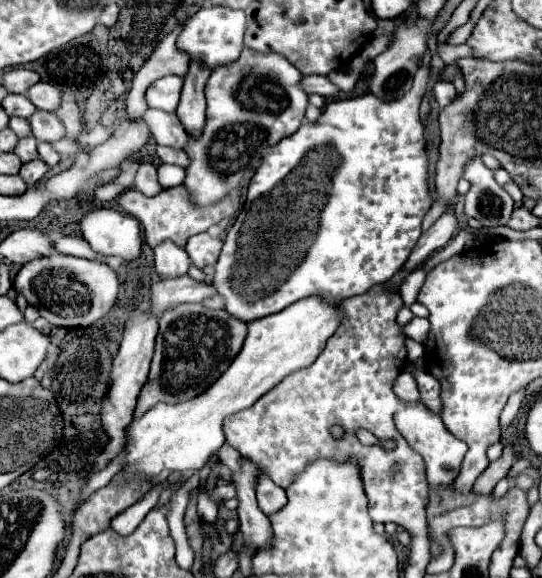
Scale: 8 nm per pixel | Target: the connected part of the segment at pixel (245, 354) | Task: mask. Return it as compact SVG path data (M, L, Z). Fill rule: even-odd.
M320 296L298 300L274 316L252 320L248 324L248 336L240 354L206 392L178 404L160 402L142 418L134 418L130 424L130 444L124 468L144 472L146 478L154 478L164 468L180 472L200 470L224 444L224 418L250 408L280 380L310 366L324 350L326 340L334 334L338 324L340 314L336 304L326 304Z

